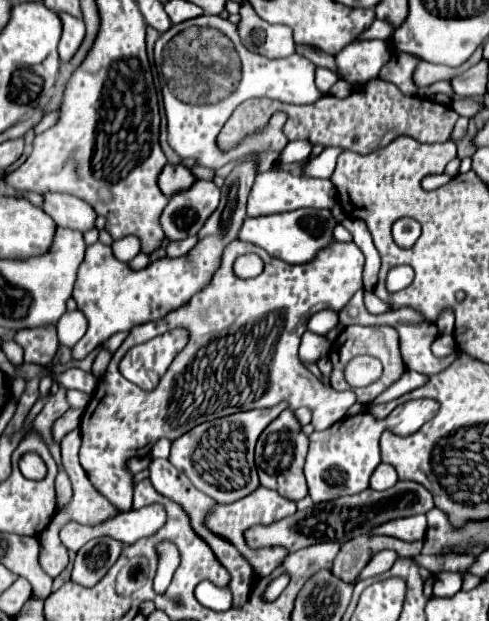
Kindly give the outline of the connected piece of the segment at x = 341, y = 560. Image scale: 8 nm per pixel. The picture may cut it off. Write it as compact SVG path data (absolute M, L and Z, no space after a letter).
M364 535L364 537L350 539L342 545L342 549L334 561L332 573L336 577L352 583L358 577L358 573L362 571L362 567L372 559L372 555L382 549L392 549L400 557L414 557L422 551L422 541L406 543L396 537L386 537L386 535Z

